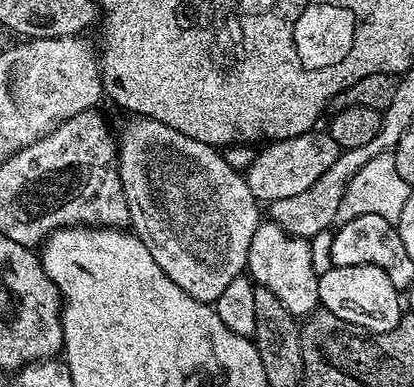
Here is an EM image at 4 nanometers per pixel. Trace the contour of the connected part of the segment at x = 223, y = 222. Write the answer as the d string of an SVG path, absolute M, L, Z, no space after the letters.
M133 117L130 120L130 123L121 131L121 139L119 135L117 172L123 185L123 193L127 197L129 223L132 230L141 238L143 245L147 245L147 250L151 252L151 257L155 257L159 269L163 269L163 273L167 273L167 277L171 277L171 281L175 281L175 285L179 285L179 289L183 289L183 293L195 297L195 301L203 301L210 305L216 304L219 293L223 293L223 289L227 289L227 284L235 281L235 277L239 277L246 270L251 237L255 233L257 224L262 222L263 219L263 211L259 206L259 200L251 193L244 174L231 165L227 165L224 154L218 148L207 145L203 141L195 141L191 137L187 137L154 119Z

